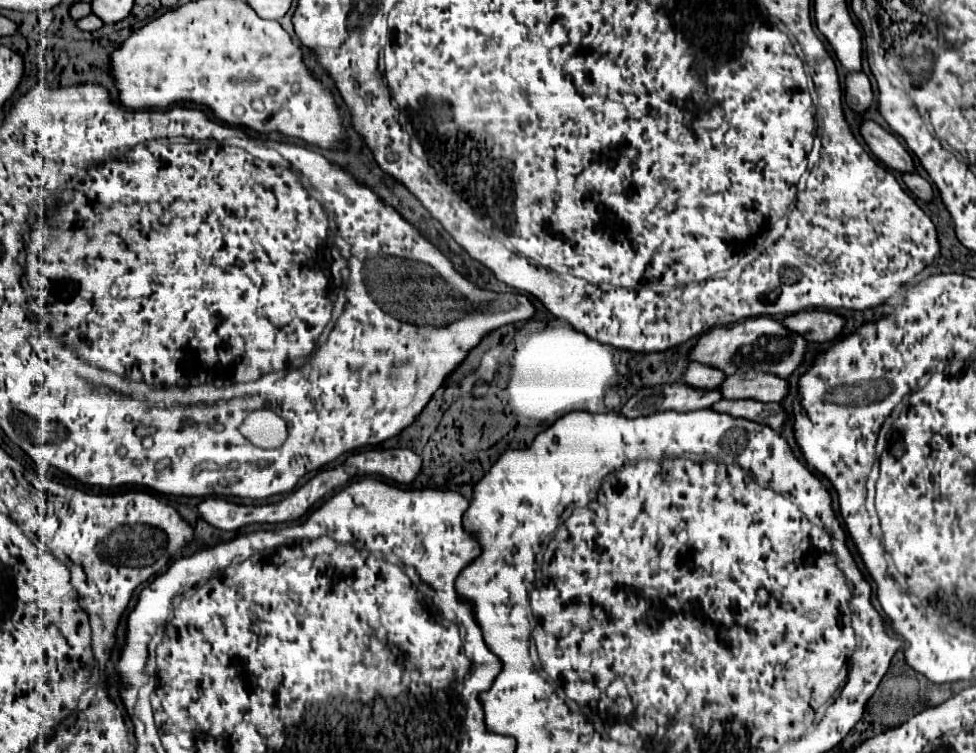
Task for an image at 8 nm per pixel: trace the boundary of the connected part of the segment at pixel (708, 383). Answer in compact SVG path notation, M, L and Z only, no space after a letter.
M692 361L684 375L684 381L694 387L718 387L722 379L726 379L724 371L718 371L716 367L706 367L698 361Z

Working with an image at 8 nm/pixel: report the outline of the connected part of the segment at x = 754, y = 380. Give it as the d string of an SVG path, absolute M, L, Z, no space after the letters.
M746 371L742 375L730 375L720 385L720 391L724 399L758 399L764 403L780 403L788 395L790 385L778 375Z

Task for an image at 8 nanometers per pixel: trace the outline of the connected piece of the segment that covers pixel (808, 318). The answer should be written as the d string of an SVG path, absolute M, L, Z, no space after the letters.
M814 309L814 311L800 311L792 317L786 317L782 323L790 327L790 331L798 331L800 335L804 335L808 341L828 343L842 333L846 319L830 311Z

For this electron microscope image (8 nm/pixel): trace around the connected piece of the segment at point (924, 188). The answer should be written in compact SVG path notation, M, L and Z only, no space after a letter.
M902 175L902 179L908 185L908 189L914 195L918 195L918 199L922 199L922 201L932 201L934 199L932 185L924 177L920 177L920 175Z

